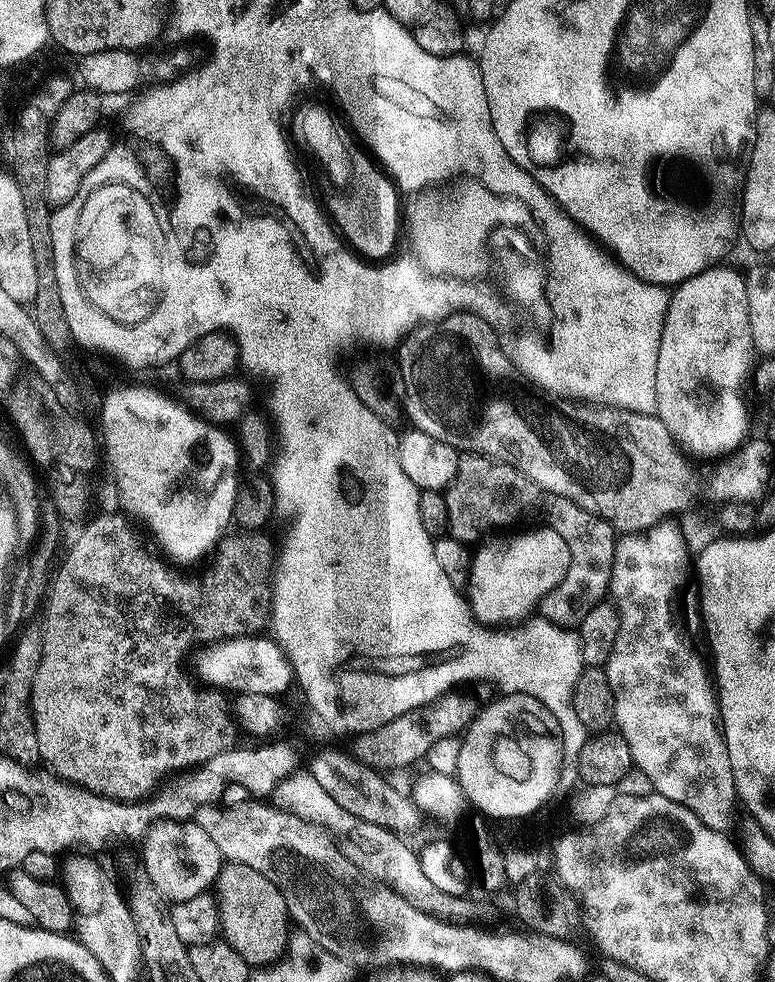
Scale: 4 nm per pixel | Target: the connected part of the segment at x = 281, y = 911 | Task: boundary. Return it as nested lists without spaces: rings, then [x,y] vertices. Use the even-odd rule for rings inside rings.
[[[225,863],[216,875],[216,905],[220,907],[220,932],[223,939],[250,966],[277,963],[285,955],[290,935],[290,917],[282,894],[270,878],[250,870],[245,864]]]

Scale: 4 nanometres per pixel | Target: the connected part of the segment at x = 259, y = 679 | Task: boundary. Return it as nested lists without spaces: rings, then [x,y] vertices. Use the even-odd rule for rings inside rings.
[[[257,635],[229,636],[219,642],[201,647],[204,649],[200,653],[199,651],[195,653],[195,656],[197,655],[195,675],[199,683],[213,690],[227,690],[232,694],[249,692],[283,697],[283,692],[294,684],[293,661],[280,649],[275,639],[260,639],[264,638],[259,638]]]

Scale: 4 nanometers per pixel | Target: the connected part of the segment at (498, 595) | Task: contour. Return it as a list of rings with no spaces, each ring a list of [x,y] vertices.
[[[547,526],[529,528],[532,528],[529,532],[518,532],[514,536],[500,534],[485,539],[471,557],[470,604],[476,619],[485,626],[512,626],[527,621],[528,611],[531,608],[533,611],[556,584],[564,581],[570,566],[570,550],[562,534]]]

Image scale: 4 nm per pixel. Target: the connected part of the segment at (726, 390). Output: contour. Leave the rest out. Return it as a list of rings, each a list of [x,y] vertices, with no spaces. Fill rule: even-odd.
[[[713,266],[694,274],[690,279],[682,281],[671,289],[668,297],[668,309],[664,315],[664,325],[662,334],[658,342],[658,362],[656,363],[656,373],[654,374],[654,386],[656,387],[656,411],[655,415],[660,417],[660,421],[670,430],[670,434],[676,440],[677,445],[689,457],[697,458],[701,456],[704,460],[712,460],[715,456],[719,458],[727,457],[736,451],[744,443],[748,428],[748,412],[744,409],[744,379],[750,376],[750,364],[748,368],[748,355],[753,355],[752,339],[748,337],[748,319],[746,318],[746,306],[744,305],[744,278],[738,271],[725,266]]]

